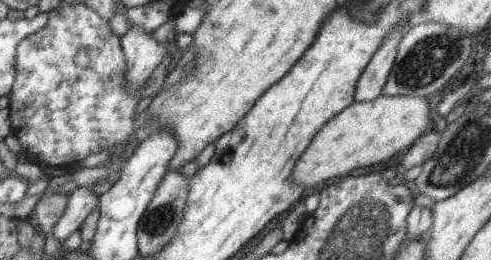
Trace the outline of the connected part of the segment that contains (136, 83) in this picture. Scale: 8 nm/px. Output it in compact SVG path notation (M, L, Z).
M133 25L120 37L125 61L127 91L133 93L148 79L151 72L166 55L169 42L158 42L151 33Z

